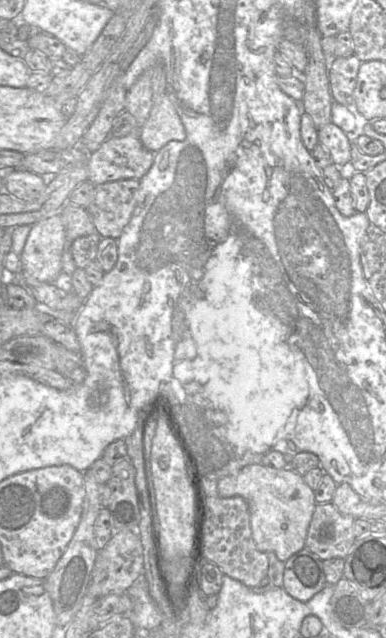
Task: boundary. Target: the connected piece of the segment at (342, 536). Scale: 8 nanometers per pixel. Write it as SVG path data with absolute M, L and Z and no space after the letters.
M332 502L317 504L308 528L305 548L322 561L345 559L356 541L354 520L342 514Z

